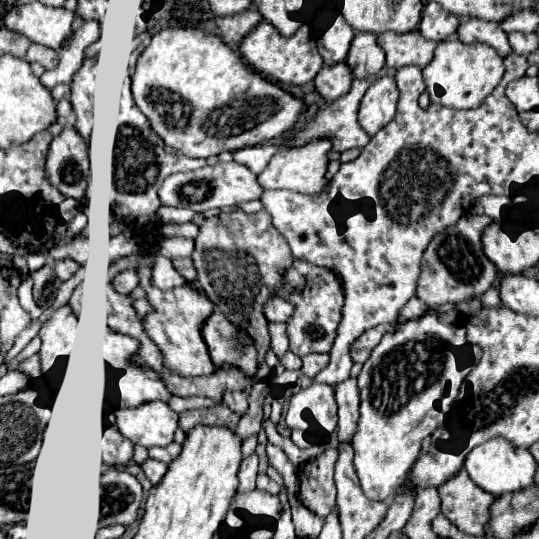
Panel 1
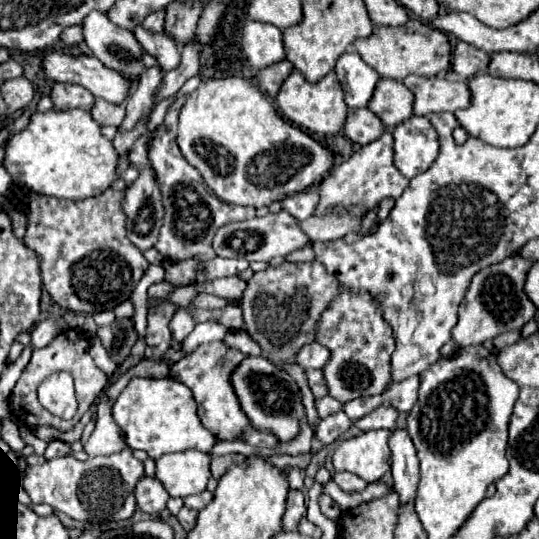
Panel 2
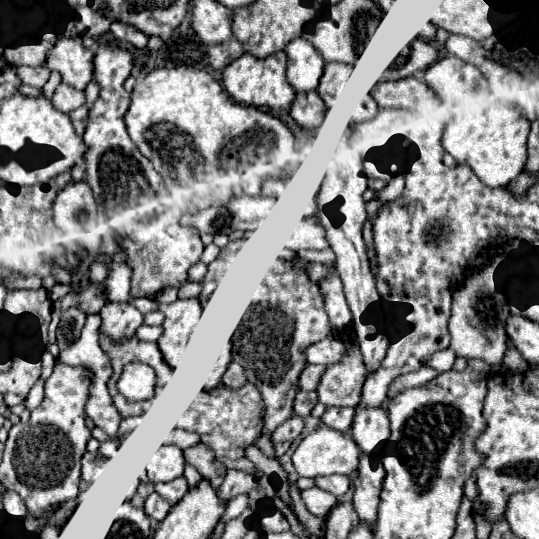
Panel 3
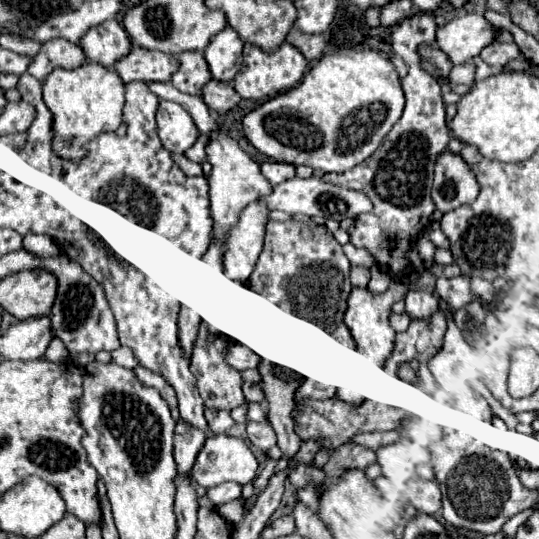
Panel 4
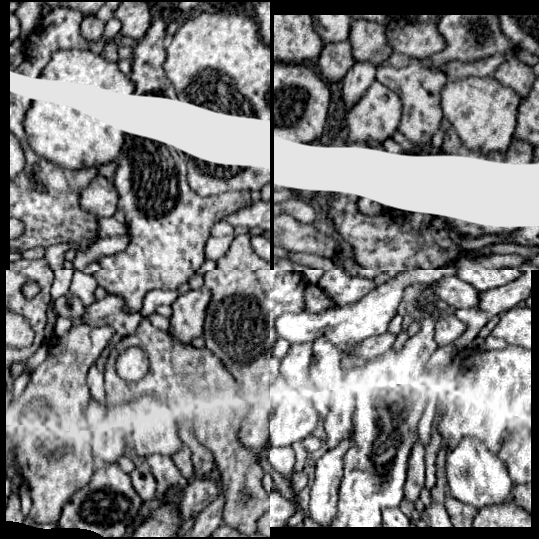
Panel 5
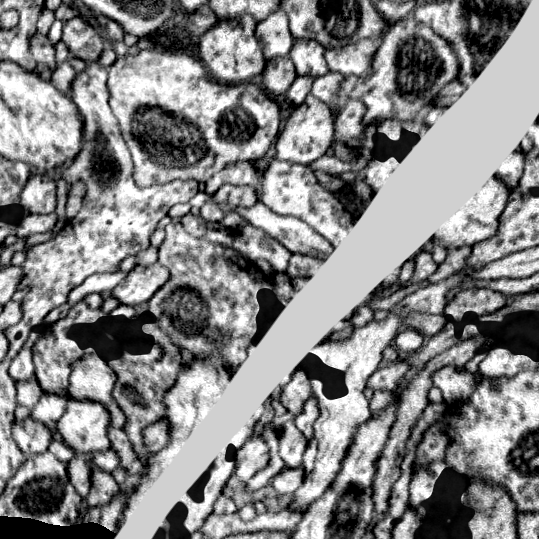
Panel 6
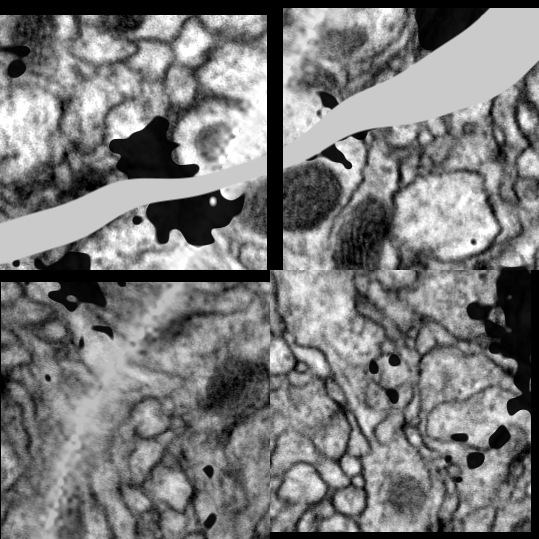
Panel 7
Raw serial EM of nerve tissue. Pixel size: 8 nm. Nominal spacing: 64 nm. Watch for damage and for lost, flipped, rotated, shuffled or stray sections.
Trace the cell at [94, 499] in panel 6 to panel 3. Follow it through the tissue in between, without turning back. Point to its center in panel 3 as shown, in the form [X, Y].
[174, 491]

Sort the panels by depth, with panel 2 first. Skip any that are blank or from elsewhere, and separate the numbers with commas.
2, 1, 4, 3, 5, 7, 6

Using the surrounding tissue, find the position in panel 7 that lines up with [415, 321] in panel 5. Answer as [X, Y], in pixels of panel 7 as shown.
[54, 347]

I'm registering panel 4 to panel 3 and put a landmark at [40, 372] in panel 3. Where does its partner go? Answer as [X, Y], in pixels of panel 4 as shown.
[486, 388]

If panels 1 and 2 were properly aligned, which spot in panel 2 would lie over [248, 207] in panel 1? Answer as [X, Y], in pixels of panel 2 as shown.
[304, 257]

